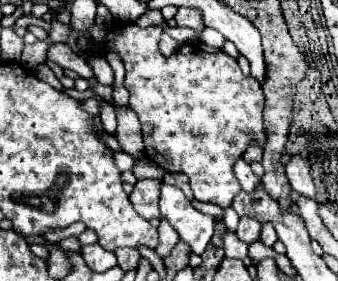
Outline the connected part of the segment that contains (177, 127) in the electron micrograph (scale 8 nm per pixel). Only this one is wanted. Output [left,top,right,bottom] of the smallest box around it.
[116,24,266,208]

